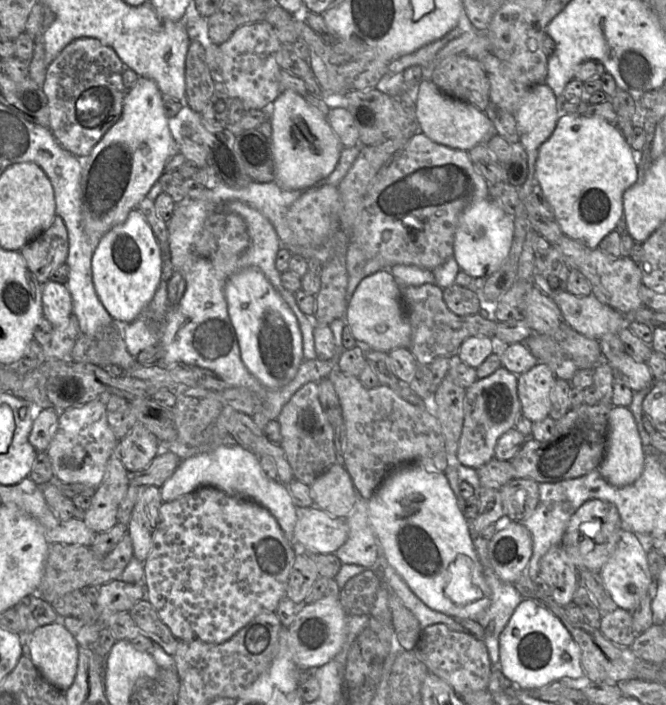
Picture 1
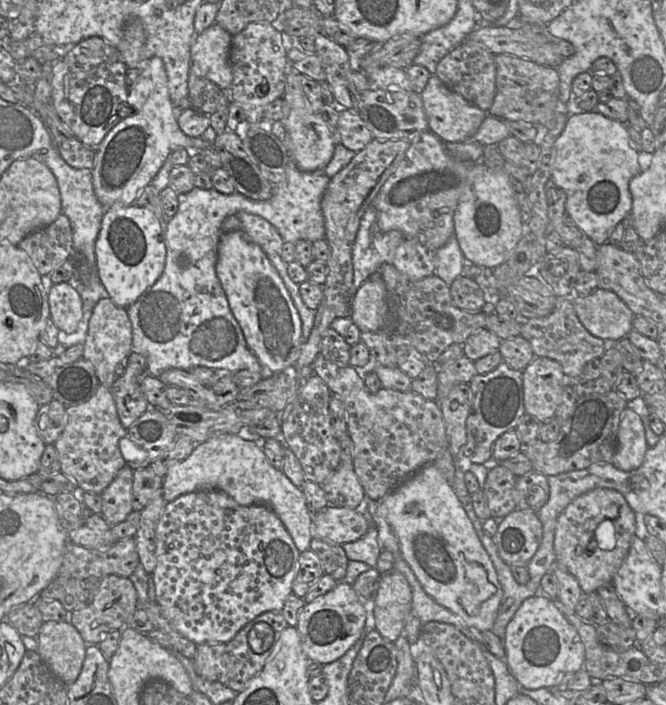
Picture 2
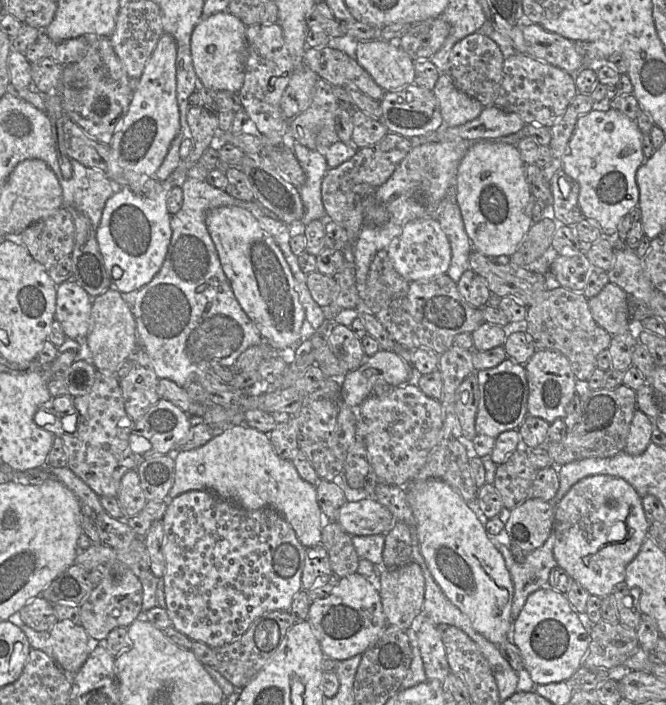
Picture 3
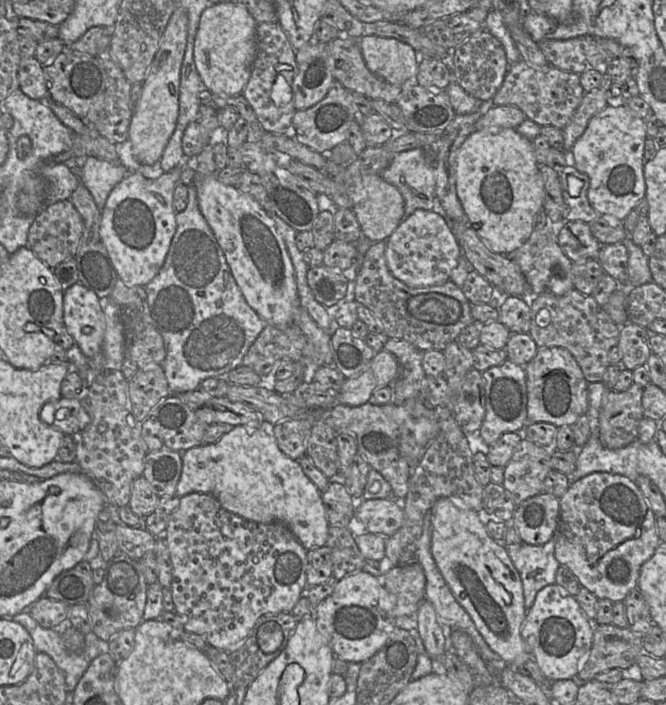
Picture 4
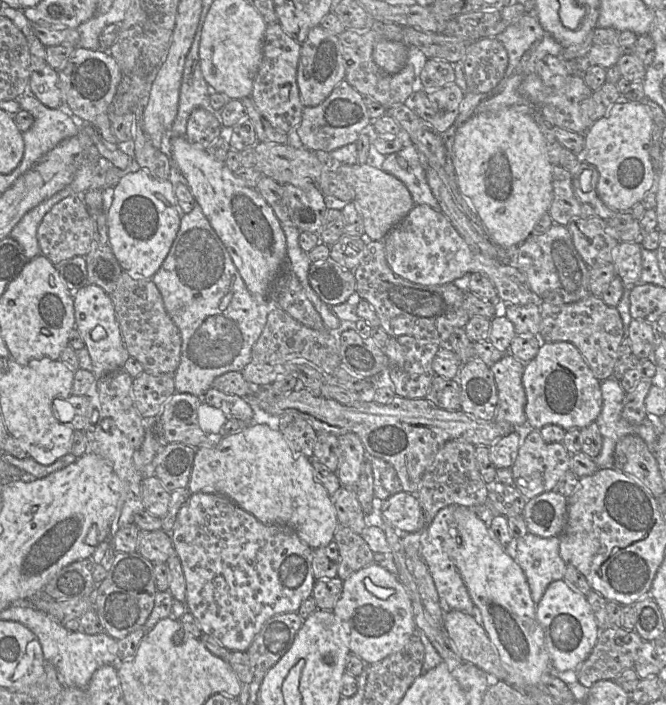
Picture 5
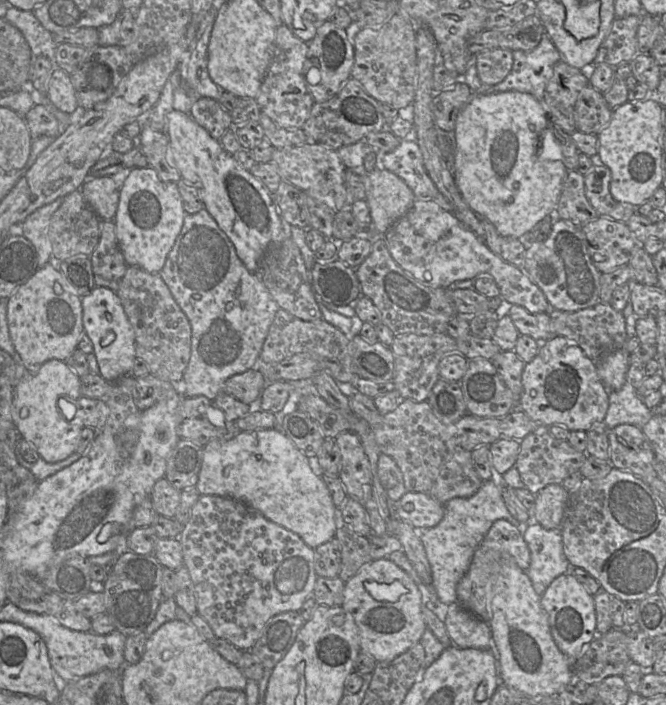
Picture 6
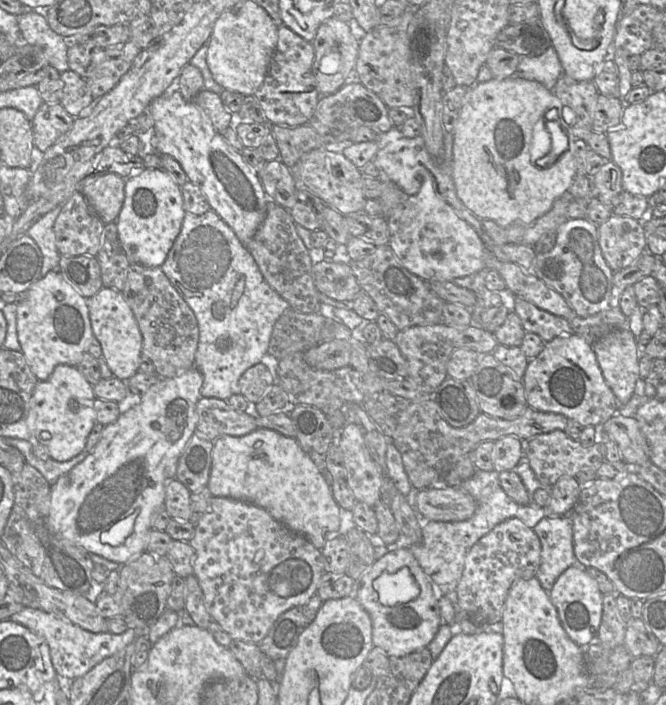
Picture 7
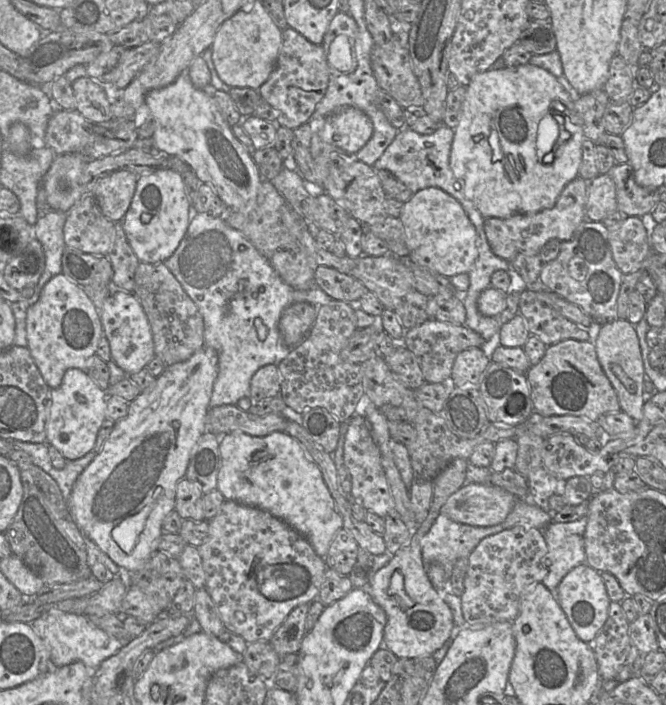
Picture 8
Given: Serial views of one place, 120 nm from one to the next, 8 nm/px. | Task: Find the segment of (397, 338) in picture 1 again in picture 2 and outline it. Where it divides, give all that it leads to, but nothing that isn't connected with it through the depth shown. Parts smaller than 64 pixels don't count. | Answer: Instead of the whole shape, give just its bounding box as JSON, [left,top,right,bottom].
[350,274,387,332]

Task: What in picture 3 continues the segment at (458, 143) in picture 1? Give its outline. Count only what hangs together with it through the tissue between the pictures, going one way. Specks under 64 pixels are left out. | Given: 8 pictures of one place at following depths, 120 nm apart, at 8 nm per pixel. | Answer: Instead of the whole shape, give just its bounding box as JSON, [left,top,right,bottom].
[432,74,484,127]

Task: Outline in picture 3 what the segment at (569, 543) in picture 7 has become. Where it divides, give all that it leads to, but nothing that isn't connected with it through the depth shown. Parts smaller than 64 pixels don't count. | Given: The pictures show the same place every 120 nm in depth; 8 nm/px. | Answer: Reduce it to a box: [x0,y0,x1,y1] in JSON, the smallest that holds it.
[491,533,557,620]

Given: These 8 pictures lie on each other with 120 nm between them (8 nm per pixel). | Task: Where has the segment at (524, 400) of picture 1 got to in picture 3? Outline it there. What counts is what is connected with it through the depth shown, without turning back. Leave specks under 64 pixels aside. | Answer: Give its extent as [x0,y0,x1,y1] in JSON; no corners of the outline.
[526,350,576,424]

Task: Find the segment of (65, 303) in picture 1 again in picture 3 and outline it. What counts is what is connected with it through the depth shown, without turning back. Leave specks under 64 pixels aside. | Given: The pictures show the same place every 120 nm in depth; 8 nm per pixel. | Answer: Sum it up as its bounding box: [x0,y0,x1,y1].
[55,280,93,337]

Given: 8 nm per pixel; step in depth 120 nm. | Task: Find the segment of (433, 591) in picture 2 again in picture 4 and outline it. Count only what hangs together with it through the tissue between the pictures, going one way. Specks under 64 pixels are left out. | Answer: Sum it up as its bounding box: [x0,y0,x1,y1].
[429,497,527,664]

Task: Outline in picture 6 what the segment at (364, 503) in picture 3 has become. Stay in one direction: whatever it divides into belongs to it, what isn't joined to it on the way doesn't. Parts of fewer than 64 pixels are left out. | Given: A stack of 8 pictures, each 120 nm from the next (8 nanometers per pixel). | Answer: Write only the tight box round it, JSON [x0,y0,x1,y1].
[394,492,444,529]

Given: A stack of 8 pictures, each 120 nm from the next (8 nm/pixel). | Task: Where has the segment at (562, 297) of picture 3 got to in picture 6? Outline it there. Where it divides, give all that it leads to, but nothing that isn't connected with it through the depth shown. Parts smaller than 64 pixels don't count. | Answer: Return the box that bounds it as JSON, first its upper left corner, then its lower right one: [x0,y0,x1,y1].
[549,302,628,363]

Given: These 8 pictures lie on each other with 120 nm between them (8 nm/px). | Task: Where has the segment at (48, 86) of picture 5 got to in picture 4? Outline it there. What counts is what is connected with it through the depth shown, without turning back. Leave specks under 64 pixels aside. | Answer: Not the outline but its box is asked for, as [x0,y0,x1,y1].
[18,56,49,101]

